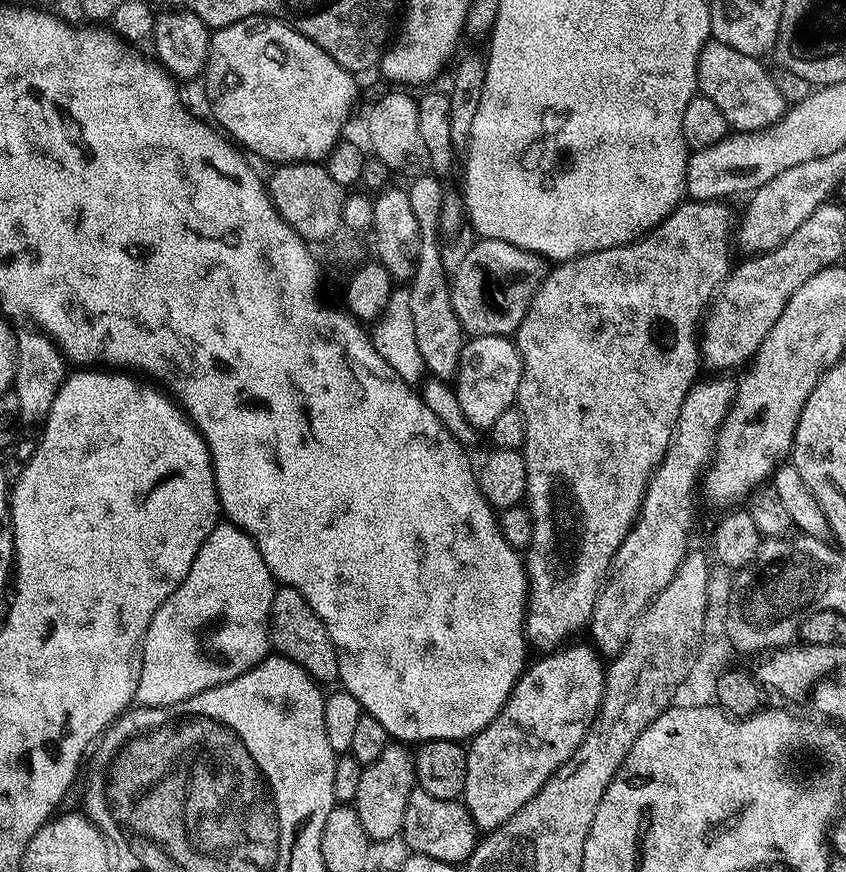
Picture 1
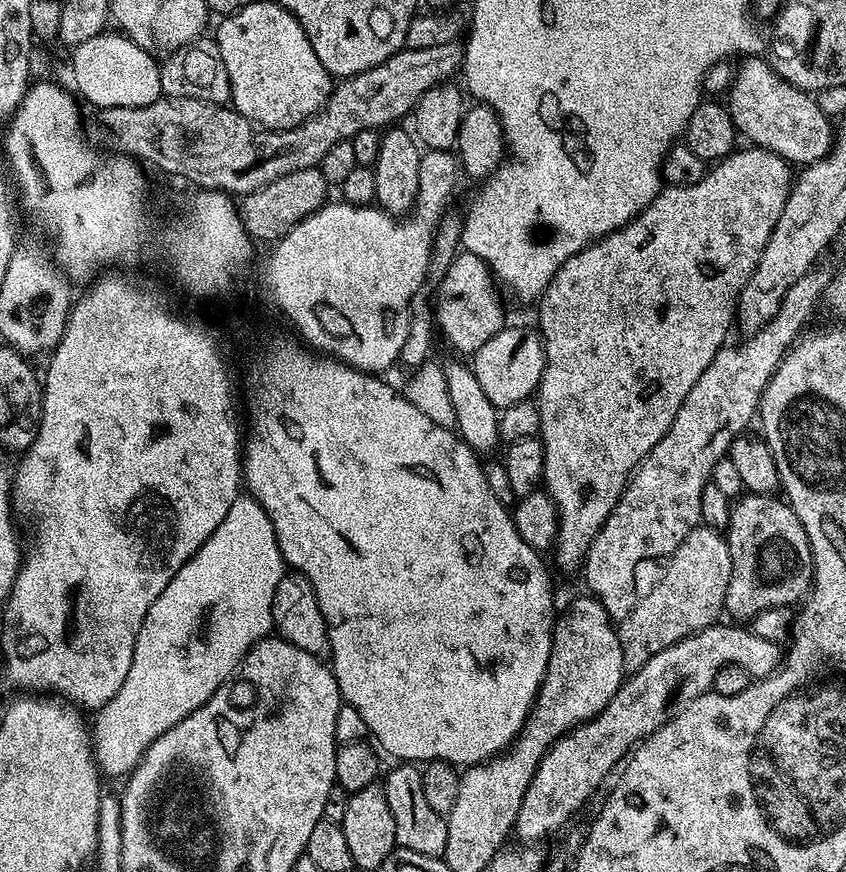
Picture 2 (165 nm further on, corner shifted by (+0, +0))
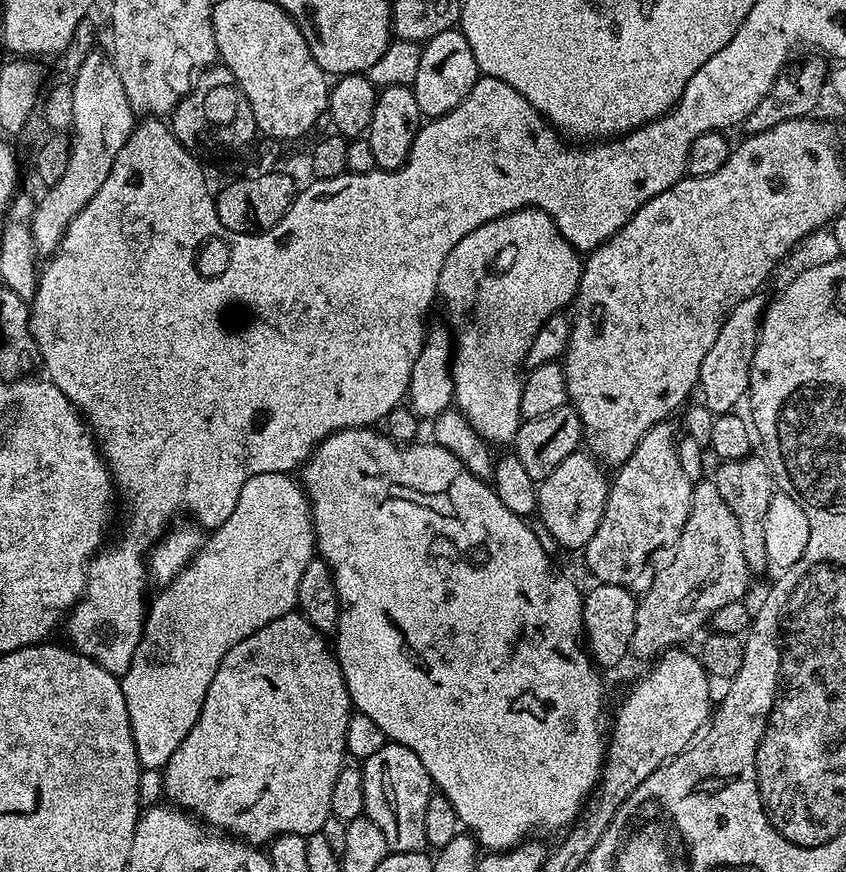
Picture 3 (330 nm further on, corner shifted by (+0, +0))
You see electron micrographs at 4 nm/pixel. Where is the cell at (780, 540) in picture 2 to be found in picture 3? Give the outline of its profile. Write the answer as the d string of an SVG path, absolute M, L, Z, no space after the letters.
M749 454L741 460L725 460L719 465L714 483L718 494L730 506L730 510L738 518L740 537L742 538L742 558L746 558L749 569L753 573L769 567L766 554L766 541L763 534L763 518L766 517L767 507L770 506L774 493L772 473L768 471L768 461L760 454Z

